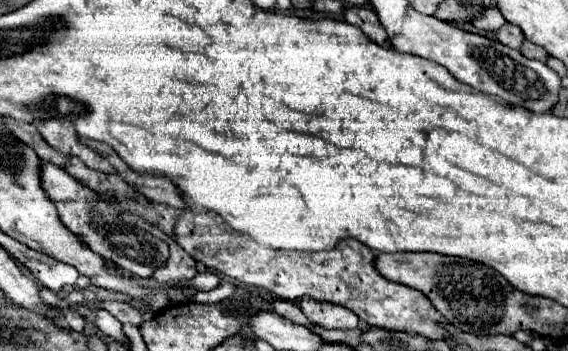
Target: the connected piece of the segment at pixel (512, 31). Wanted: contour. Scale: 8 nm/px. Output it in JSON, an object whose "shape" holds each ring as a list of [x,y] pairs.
{"shape":[[[506,24],[500,30],[496,30],[496,40],[502,42],[502,44],[506,44],[506,46],[510,46],[510,48],[520,50],[520,46],[524,42],[524,34],[522,34],[522,30],[518,26]]]}

